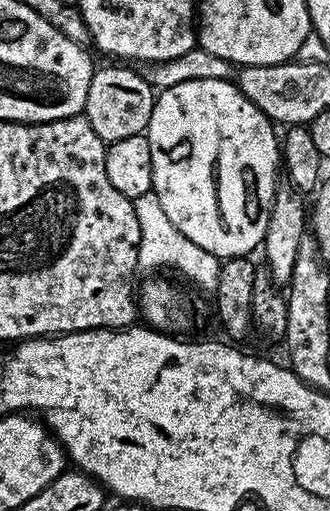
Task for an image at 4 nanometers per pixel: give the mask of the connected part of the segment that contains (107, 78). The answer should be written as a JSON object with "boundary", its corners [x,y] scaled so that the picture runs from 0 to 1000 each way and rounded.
{"boundary":[[[364,123],[327,125],[339,127],[321,129],[318,135],[294,133],[282,141],[248,223],[318,280],[394,272],[406,264],[436,260],[455,241],[455,225],[467,217],[476,194],[476,184],[433,141],[409,143],[400,137],[409,133],[379,131]]]}

